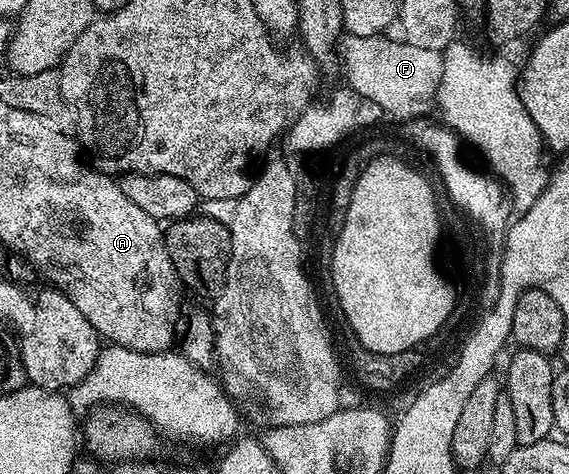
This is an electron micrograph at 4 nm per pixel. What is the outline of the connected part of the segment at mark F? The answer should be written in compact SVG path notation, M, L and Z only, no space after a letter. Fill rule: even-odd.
M341 32L335 50L342 54L347 88L380 105L385 114L407 121L423 118L435 108L438 81L441 80L443 52L410 45L388 35L359 37Z

